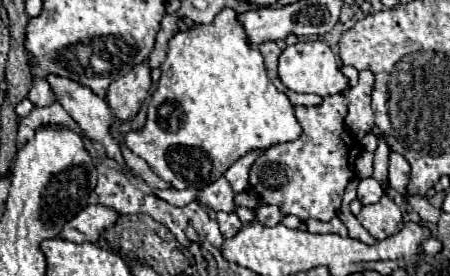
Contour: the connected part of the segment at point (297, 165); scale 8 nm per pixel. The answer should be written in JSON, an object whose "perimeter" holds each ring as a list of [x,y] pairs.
{"perimeter":[[[343,94],[327,96],[327,98],[323,98],[323,102],[319,106],[297,106],[295,116],[297,116],[297,120],[303,128],[301,138],[297,138],[295,142],[275,144],[275,146],[267,148],[255,160],[255,164],[251,166],[251,172],[249,172],[247,194],[251,194],[259,204],[281,206],[283,214],[293,214],[303,222],[309,220],[309,218],[329,222],[333,216],[337,216],[343,190],[355,174],[355,160],[359,156],[359,144],[347,132],[345,122],[343,122],[345,116],[347,116],[347,106],[349,106],[349,100]]]}

